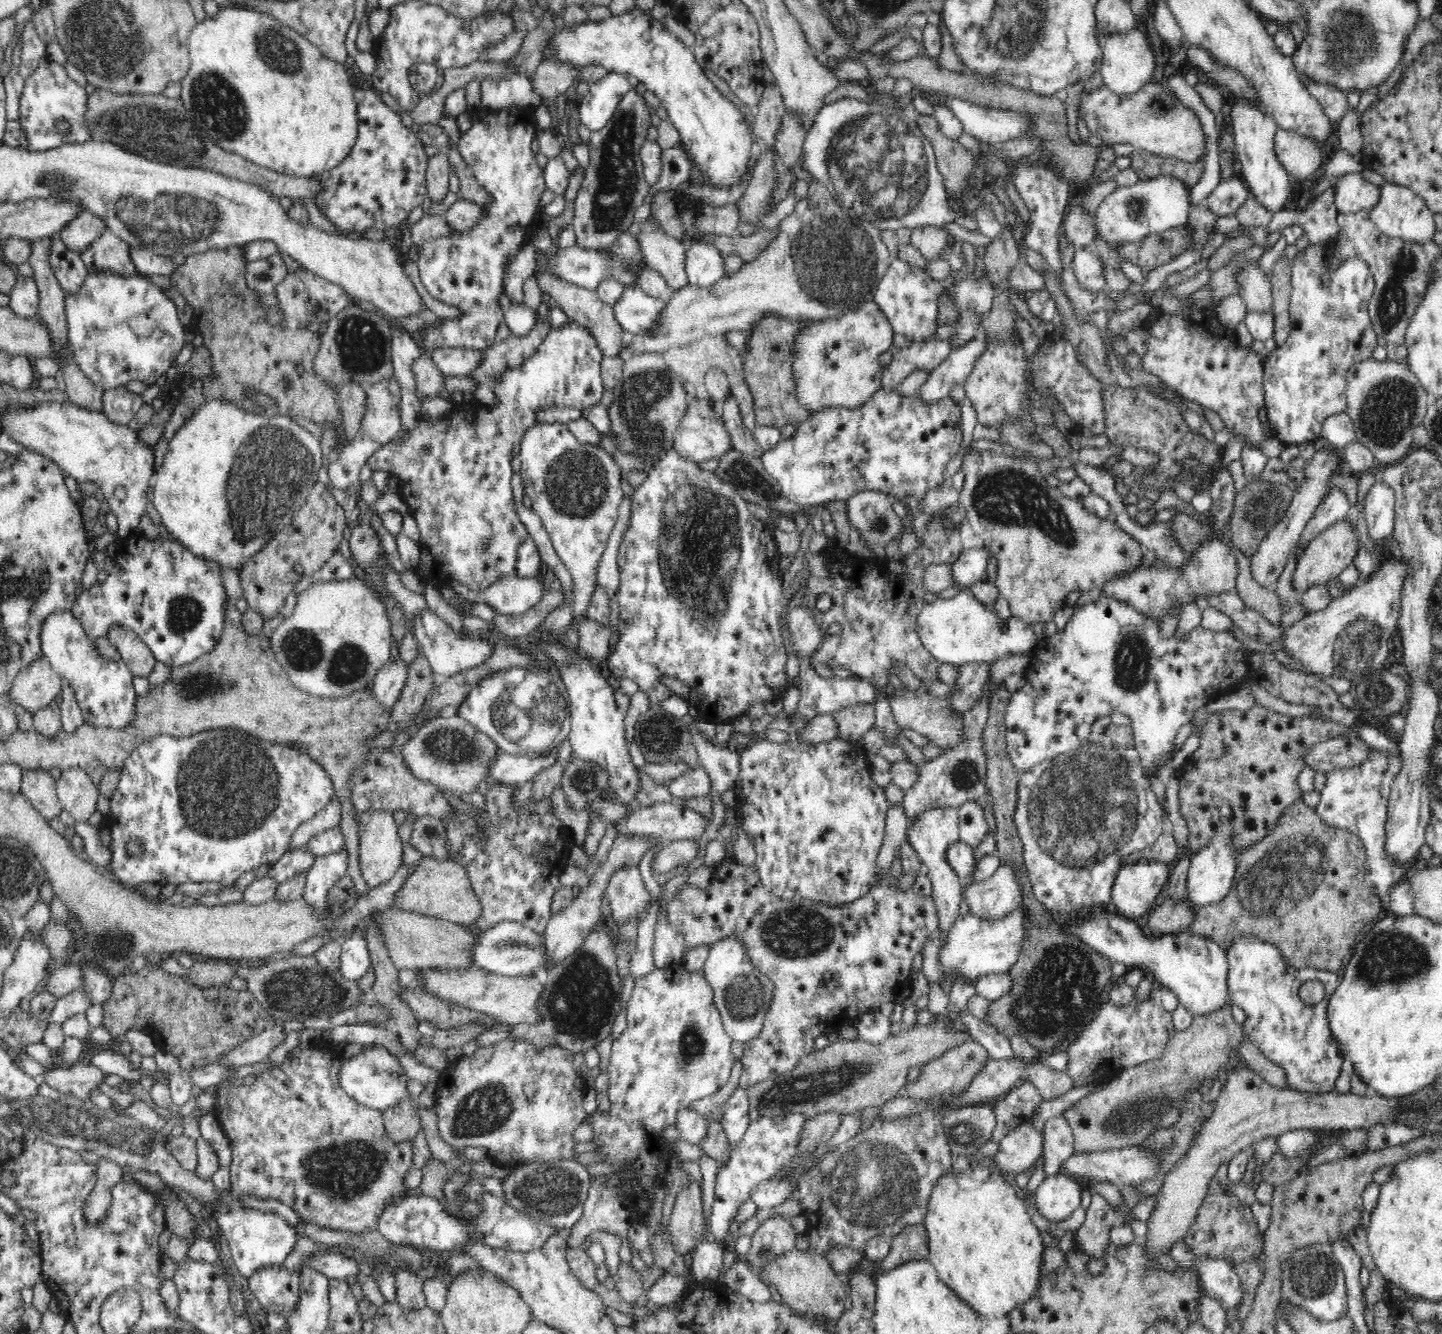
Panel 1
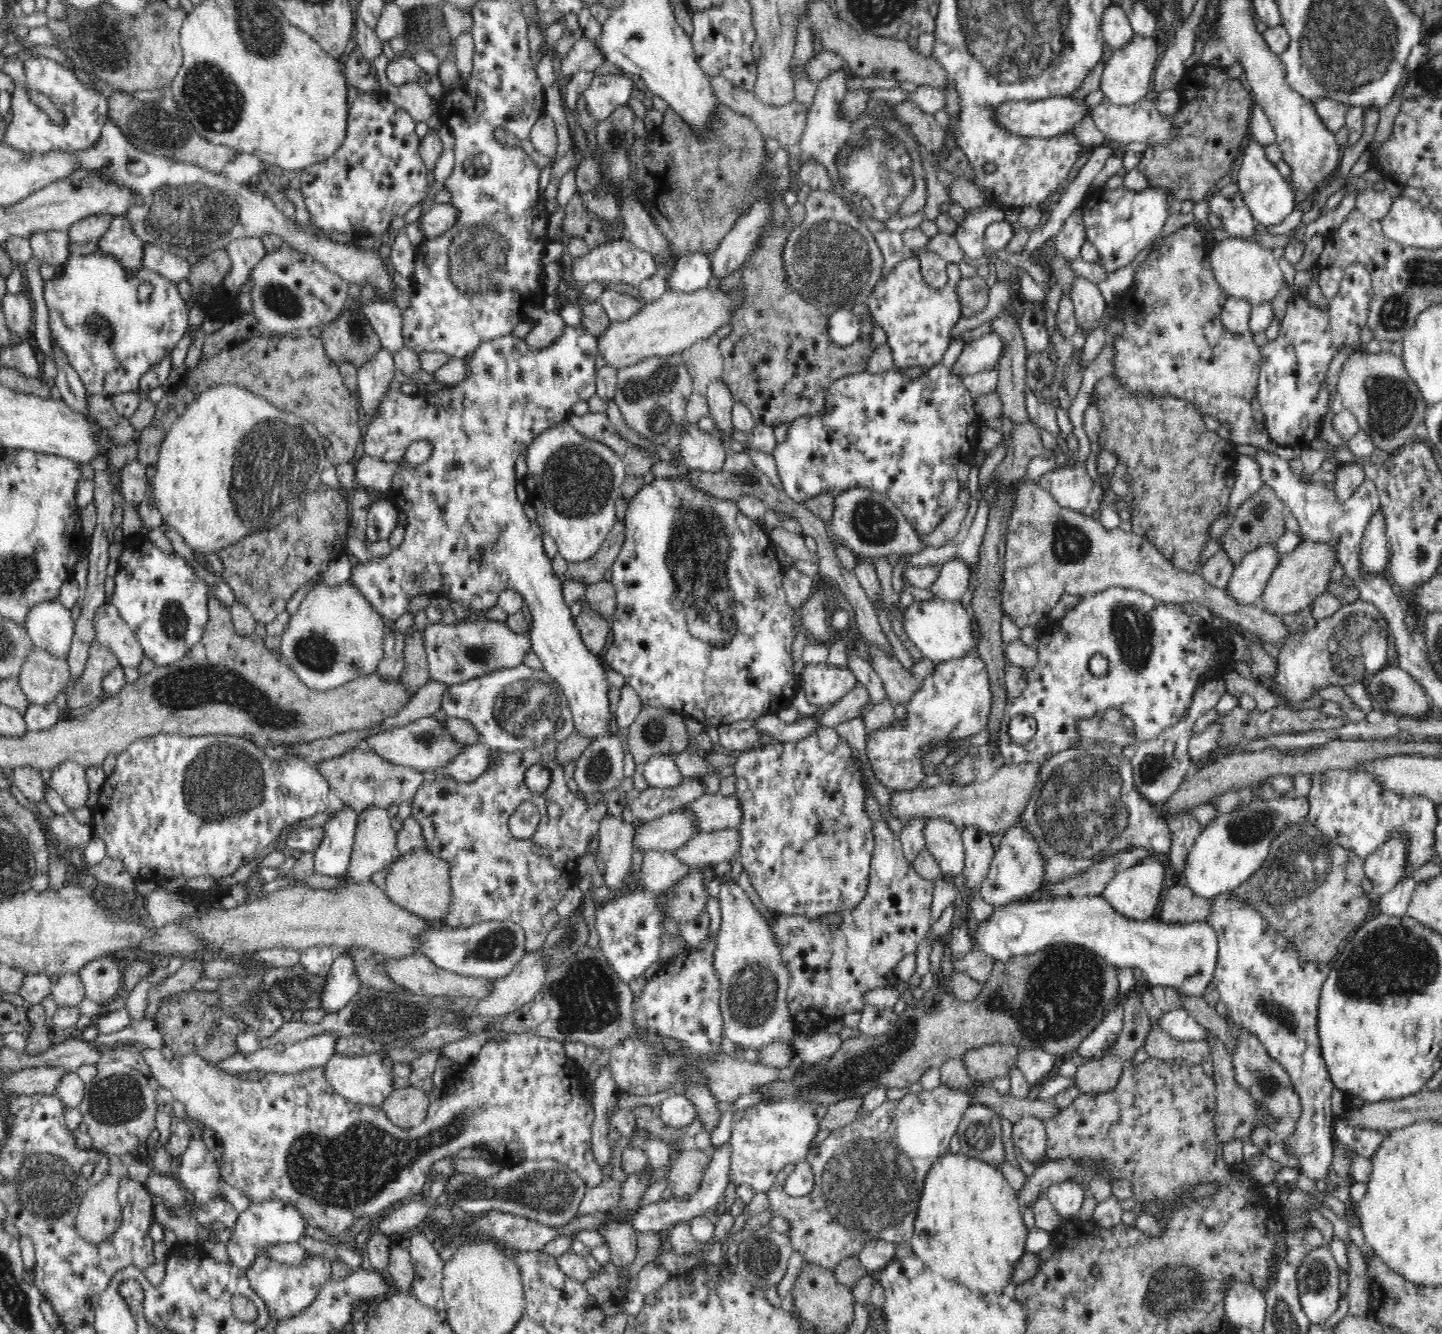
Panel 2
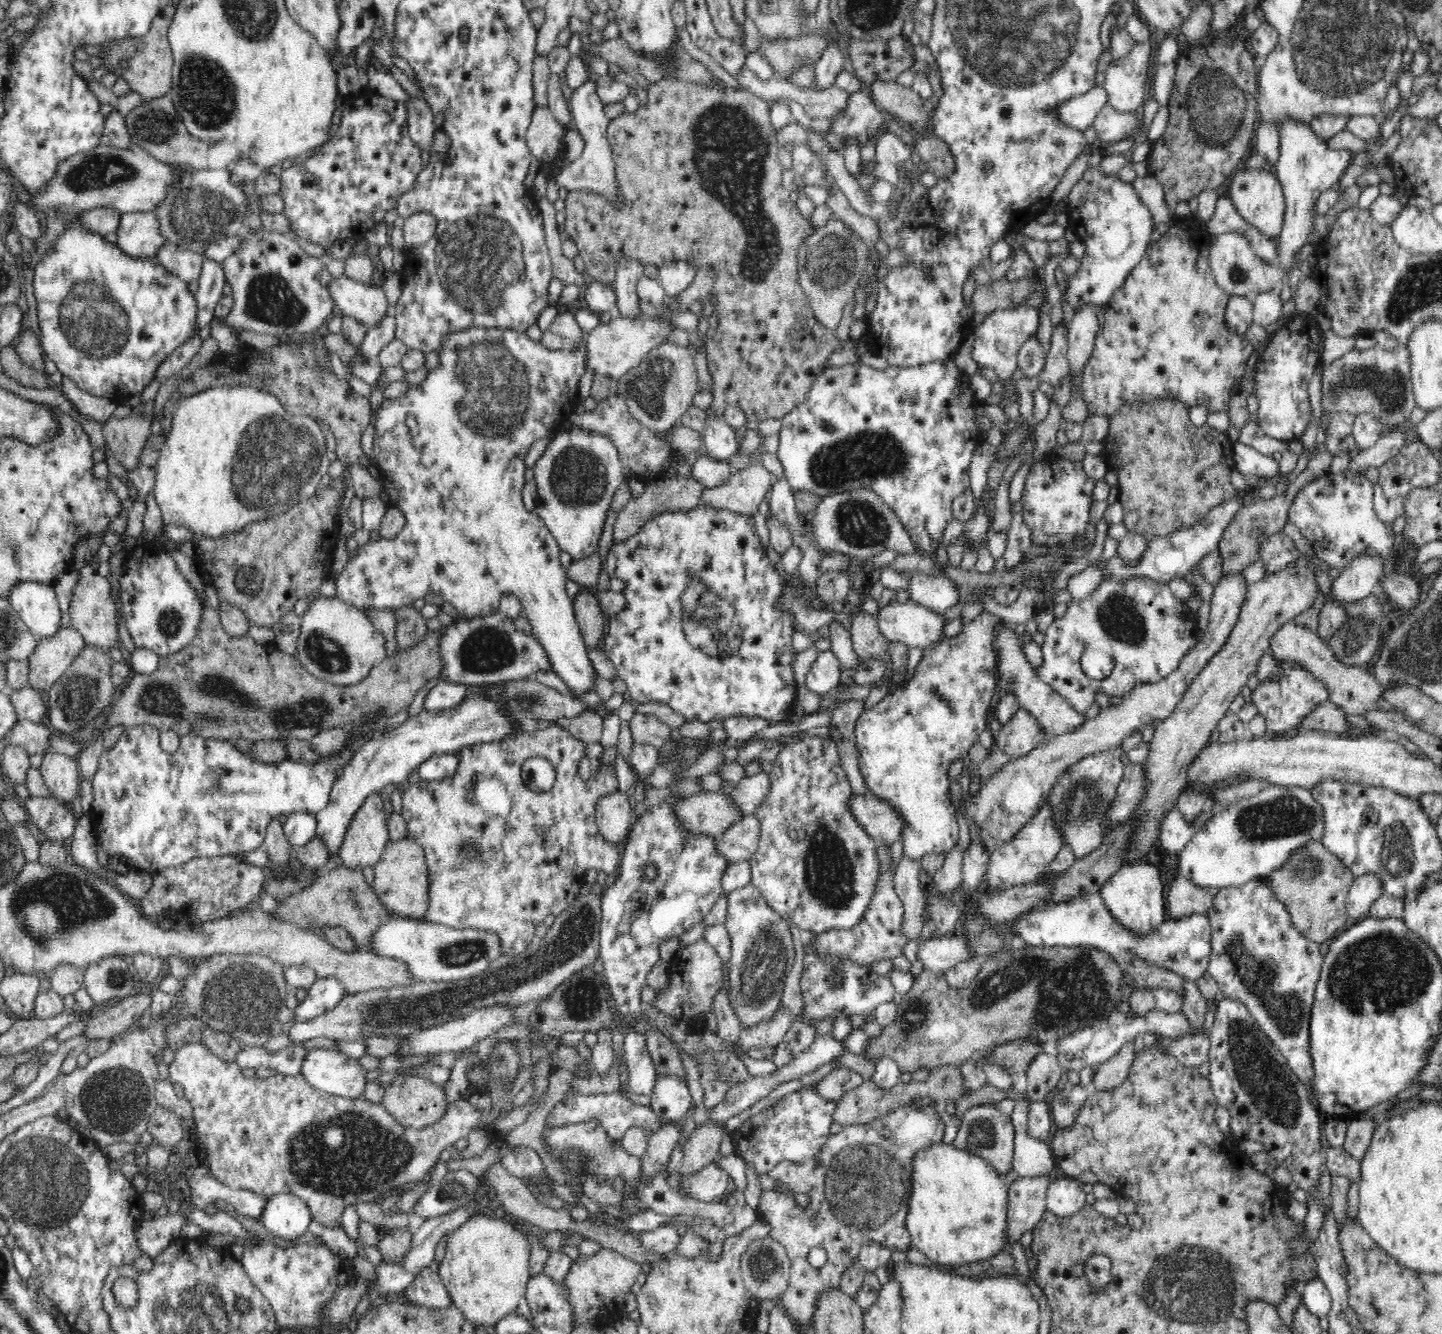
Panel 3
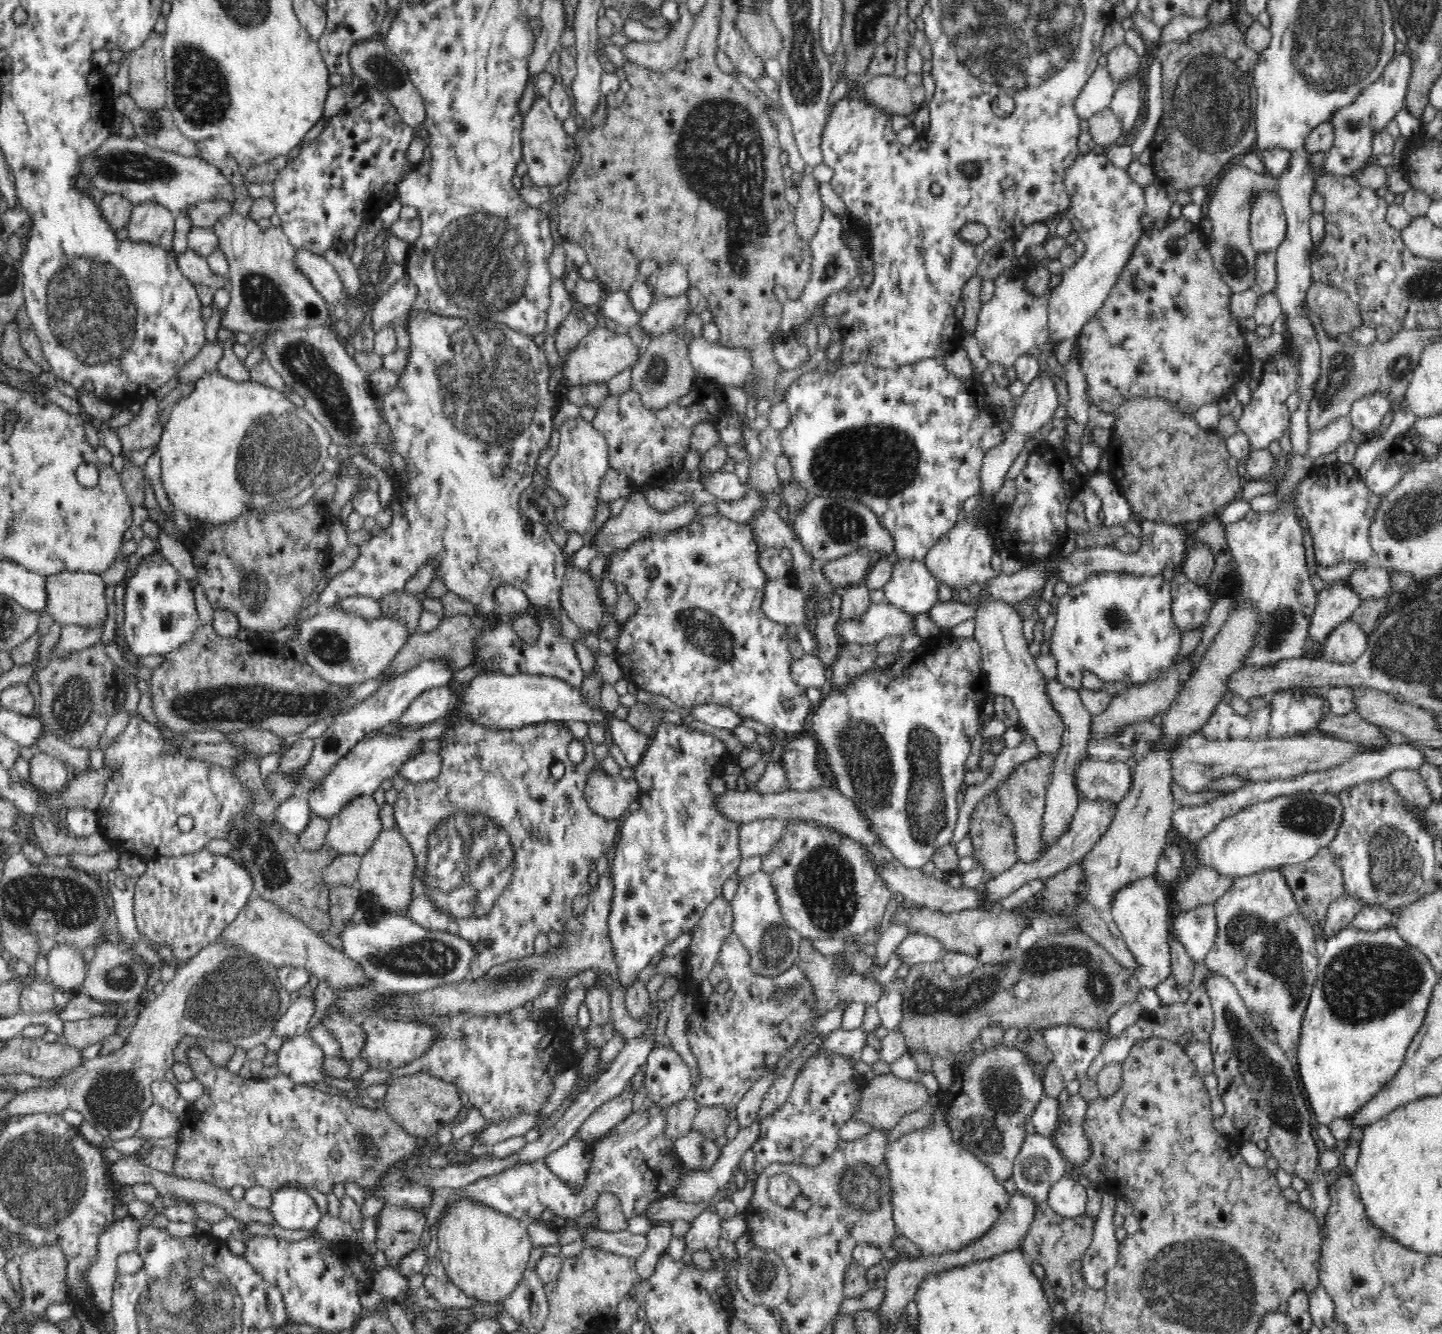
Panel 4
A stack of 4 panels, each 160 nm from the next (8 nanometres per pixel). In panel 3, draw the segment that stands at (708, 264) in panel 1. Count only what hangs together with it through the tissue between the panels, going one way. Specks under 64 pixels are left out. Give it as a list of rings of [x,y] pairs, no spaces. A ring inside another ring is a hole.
[[[684,260],[671,261],[660,266],[657,280],[665,290],[666,297],[678,296],[680,292],[686,290],[694,280],[697,269],[692,263]]]

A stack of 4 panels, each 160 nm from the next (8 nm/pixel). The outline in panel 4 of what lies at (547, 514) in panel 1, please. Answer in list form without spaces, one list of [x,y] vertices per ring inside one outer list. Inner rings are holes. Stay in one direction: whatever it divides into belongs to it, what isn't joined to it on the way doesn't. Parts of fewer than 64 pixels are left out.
[[[581,414],[568,418],[559,428],[559,445],[555,458],[548,464],[547,483],[549,487],[564,496],[564,506],[555,510],[553,525],[562,527],[566,532],[583,532],[592,535],[592,520],[599,504],[598,488],[608,472],[608,443],[604,435],[593,427]]]

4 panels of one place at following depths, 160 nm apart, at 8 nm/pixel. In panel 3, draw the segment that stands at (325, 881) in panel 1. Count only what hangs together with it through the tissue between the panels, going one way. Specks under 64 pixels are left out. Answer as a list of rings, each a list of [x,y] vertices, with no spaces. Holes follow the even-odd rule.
[[[466,695],[459,706],[436,713],[422,711],[395,730],[360,745],[354,752],[354,758],[339,771],[328,805],[315,816],[317,836],[326,845],[329,857],[338,854],[356,812],[372,794],[379,794],[386,784],[405,785],[410,772],[417,770],[420,763],[435,754],[457,755],[464,747],[500,741],[506,734],[510,737],[510,732],[510,718],[502,714],[496,704],[484,700],[482,696]]]

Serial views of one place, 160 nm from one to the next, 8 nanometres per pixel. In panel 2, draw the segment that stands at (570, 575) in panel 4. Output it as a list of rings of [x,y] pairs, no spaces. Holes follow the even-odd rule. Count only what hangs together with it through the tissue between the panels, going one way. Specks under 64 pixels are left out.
[[[585,604],[581,613],[575,618],[575,625],[579,628],[579,633],[588,650],[596,656],[601,656],[610,634],[608,622],[604,617]]]

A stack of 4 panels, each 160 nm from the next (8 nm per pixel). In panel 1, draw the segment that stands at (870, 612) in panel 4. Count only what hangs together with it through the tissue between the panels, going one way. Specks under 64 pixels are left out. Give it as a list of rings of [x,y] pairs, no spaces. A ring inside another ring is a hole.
[[[960,592],[950,599],[925,603],[916,618],[916,634],[930,656],[940,663],[958,667],[971,663],[997,665],[1000,659],[1029,656],[1039,641],[1033,625],[1012,615],[1002,621],[994,609],[978,601],[970,592]]]

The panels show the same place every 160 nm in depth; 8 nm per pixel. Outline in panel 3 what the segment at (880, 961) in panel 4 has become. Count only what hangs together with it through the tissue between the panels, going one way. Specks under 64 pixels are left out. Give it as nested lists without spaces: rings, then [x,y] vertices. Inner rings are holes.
[[[902,855],[894,876],[894,890],[902,900],[904,916],[900,931],[909,939],[922,936],[922,929],[928,919],[925,915],[926,893],[920,888],[921,865],[916,859]]]

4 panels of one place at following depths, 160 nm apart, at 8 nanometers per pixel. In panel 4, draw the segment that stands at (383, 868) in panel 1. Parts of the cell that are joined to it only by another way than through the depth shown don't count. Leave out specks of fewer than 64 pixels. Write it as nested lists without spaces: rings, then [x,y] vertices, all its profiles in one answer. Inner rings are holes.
[[[372,795],[354,798],[338,815],[328,820],[327,847],[333,853],[362,857],[383,829],[380,810]]]

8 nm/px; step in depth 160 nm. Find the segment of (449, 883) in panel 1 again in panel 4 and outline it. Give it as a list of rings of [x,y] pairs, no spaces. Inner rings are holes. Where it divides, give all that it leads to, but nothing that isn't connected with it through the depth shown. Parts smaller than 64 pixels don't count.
[[[396,827],[394,829],[382,829],[376,836],[372,848],[361,857],[361,865],[354,880],[359,893],[368,892],[374,894],[380,904],[383,904],[391,912],[404,913],[408,910],[408,904],[412,902],[412,884],[414,868],[414,856],[412,847],[404,840],[402,833]]]

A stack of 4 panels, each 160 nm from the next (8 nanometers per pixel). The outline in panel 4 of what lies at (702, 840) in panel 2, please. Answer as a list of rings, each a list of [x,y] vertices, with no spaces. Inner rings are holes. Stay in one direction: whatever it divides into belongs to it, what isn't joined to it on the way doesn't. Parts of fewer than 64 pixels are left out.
[[[756,819],[739,826],[741,858],[761,857],[778,842],[787,827],[784,819]]]

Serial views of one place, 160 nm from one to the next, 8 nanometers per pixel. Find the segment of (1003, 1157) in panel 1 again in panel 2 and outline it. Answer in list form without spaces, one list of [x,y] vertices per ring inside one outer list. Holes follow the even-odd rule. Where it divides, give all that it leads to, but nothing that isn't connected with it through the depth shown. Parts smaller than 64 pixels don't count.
[[[1023,1116],[1013,1123],[1012,1139],[1022,1157],[1033,1164],[1042,1163],[1047,1155],[1047,1130],[1044,1121]]]

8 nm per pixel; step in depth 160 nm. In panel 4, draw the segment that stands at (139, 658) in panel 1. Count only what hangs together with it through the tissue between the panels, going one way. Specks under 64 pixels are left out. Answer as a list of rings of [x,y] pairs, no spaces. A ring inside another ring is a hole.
[[[64,570],[45,577],[46,603],[44,613],[50,614],[60,626],[76,624],[88,628],[104,626],[108,614],[106,603],[106,583],[100,575],[94,573],[70,572]]]

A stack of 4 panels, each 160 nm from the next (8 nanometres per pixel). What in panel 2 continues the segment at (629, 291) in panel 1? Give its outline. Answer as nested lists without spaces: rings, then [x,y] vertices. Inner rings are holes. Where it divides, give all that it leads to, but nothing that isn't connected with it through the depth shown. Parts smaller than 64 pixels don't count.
[[[606,289],[598,298],[611,322],[625,322],[644,308],[644,298]]]

